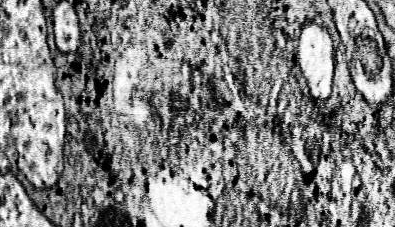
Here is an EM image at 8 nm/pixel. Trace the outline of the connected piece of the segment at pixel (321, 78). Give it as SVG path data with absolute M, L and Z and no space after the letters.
M310 18L302 24L298 42L298 62L308 80L310 94L314 100L326 100L332 90L334 72L332 38L316 18Z

